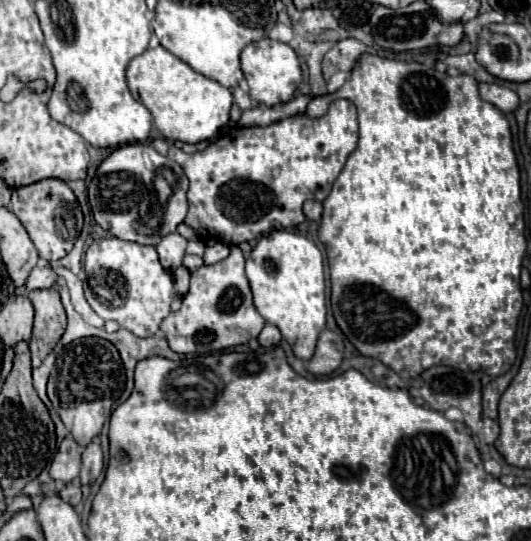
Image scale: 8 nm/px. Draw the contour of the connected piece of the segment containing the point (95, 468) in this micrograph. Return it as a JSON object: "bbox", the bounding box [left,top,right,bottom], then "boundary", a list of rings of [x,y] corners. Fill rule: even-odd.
{"bbox":[80,441,102,485],"boundary":[[[92,441],[84,453],[82,453],[82,471],[80,471],[80,483],[90,485],[96,481],[96,477],[102,473],[102,449],[98,441]]]}

